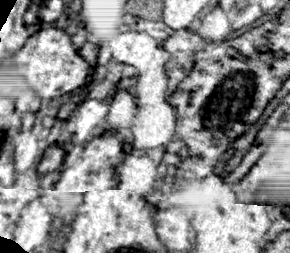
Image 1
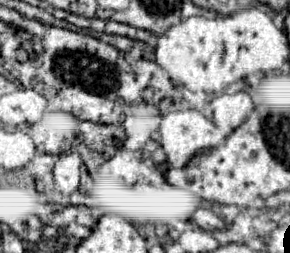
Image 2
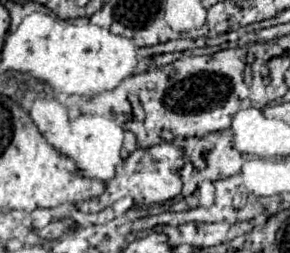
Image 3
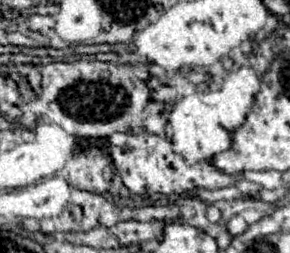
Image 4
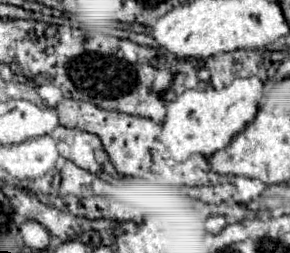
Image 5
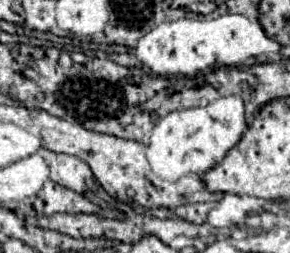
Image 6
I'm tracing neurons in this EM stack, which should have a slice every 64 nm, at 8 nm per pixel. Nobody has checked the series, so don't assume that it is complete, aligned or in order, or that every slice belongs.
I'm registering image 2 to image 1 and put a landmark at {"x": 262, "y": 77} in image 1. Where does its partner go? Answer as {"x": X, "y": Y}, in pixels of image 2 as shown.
{"x": 49, "y": 44}

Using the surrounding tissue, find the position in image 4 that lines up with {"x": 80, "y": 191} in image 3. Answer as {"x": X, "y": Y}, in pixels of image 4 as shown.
{"x": 227, "y": 162}

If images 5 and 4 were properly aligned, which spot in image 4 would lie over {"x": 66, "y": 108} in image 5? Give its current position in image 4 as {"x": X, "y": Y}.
{"x": 69, "y": 145}

